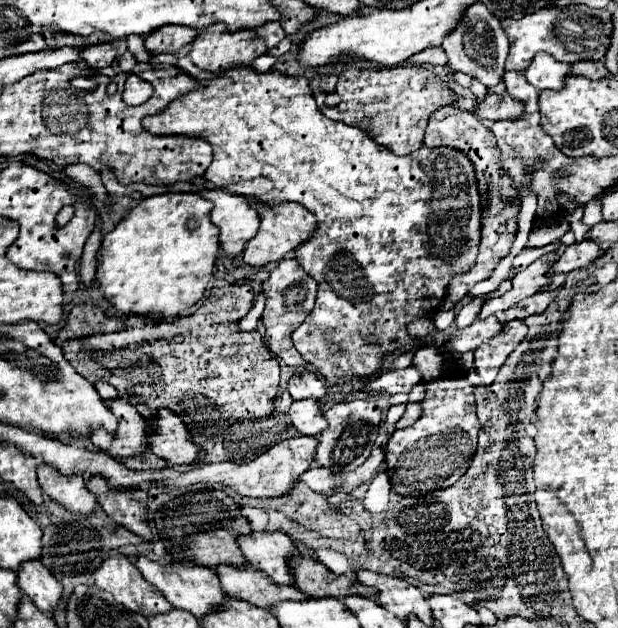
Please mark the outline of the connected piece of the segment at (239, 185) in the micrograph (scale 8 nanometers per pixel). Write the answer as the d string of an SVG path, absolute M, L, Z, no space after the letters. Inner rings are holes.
M241 65L241 67L233 67L233 69L225 69L225 71L223 71L223 73L219 73L219 75L217 75L217 77L213 77L213 79L201 79L201 81L199 81L199 85L197 85L197 89L193 89L193 91L189 91L189 93L187 93L187 95L181 95L181 99L177 99L177 101L173 101L173 103L169 103L169 107L167 107L167 109L165 109L165 111L163 111L163 113L157 113L157 115L149 115L149 117L145 117L145 119L143 119L143 127L145 127L145 129L147 129L147 131L149 131L149 133L153 133L153 135L187 135L187 137L201 137L201 139L205 139L205 141L209 141L209 143L211 143L211 147L213 147L213 161L211 161L211 165L209 165L209 169L207 169L207 171L205 171L205 179L207 179L207 181L211 181L211 183L213 183L213 185L217 185L217 187L221 187L221 189L227 189L227 191L229 191L229 193L237 193L237 195L243 195L243 197L251 197L251 199L253 199L253 201L255 201L255 203L265 203L265 205L277 205L277 203L283 203L283 201L293 201L293 203L299 203L299 205L303 205L303 207L307 207L307 209L309 209L309 211L311 211L311 213L313 213L313 215L315 215L315 217L317 217L317 219L319 219L319 229L317 229L317 233L315 233L315 235L313 235L313 239L309 239L309 241L307 241L307 243L303 243L303 245L301 245L301 247L299 247L299 249L297 249L297 251L295 251L295 259L297 259L297 261L299 261L299 265L301 265L301 267L303 267L303 269L305 269L305 273L307 273L307 275L311 275L311 277L313 277L313 279L315 279L315 281L317 281L317 285L319 285L319 293L317 293L317 303L315 303L315 309L313 309L313 311L311 311L311 313L309 313L309 315L307 315L307 319L305 319L305 321L303 321L303 323L301 323L301 325L299 325L299 329L297 329L297 331L295 331L295 333L293 333L293 335L291 335L291 339L293 339L293 345L295 345L295 349L297 349L297 351L299 351L299 353L301 353L301 355L303 355L303 359L305 359L305 361L309 361L309 363L311 363L311 365L313 365L313 367L315 367L315 369L317 369L317 371L319 371L319 373L321 373L321 375L323 375L323 377L325 377L325 381L327 381L327 385L329 385L329 387L333 387L333 385L343 385L343 383L347 383L347 381L355 381L355 379L369 379L369 377L373 377L373 375L377 375L377 373L381 373L381 367L383 367L383 357L385 357L385 355L391 355L391 353L397 353L397 351L403 351L403 349L407 349L407 347L409 347L409 345L411 345L411 343L413 343L413 341L415 341L415 337L411 337L411 335L409 335L409 333L407 333L407 325L409 325L409 323L411 323L411 321L415 321L415 319L419 319L419 317L429 317L429 315L435 315L435 311L437 311L437 310L438 310L438 308L439 308L439 306L440 306L440 305L441 305L441 303L442 303L442 302L443 302L443 299L445 299L445 297L446 297L446 294L447 294L447 285L449 285L449 281L451 281L451 277L455 277L455 275L461 275L461 273L465 273L465 271L469 271L469 269L471 269L471 267L473 267L473 263L475 263L475 259L477 259L477 247L479 247L479 237L481 237L481 231L479 231L479 229L481 229L481 205L479 205L479 191L477 191L477 181L475 181L475 171L473 171L473 165L471 165L471 161L469 161L469 159L467 159L467 155L465 155L465 153L461 153L461 151L457 151L457 149L449 149L449 147L435 147L435 149L429 149L429 147L425 147L425 145L423 145L423 147L421 147L421 149L417 149L417 151L415 151L415 153L411 153L411 155L407 155L407 157L397 157L397 155L393 155L393 153L391 153L391 151L387 151L387 149L385 149L385 147L381 147L381 145L377 145L377 143L375 143L375 141L373 141L373 139L371 139L371 137L369 137L369 135L367 135L367 133L365 133L365 131L361 131L361 129L359 129L359 127L351 127L351 125L345 125L345 123L341 123L341 121L331 121L331 119L327 119L327 117L325 117L325 115L323 115L323 113L321 113L321 111L319 111L319 107L317 107L317 103L315 103L315 97L313 97L313 91L311 91L311 87L309 87L309 81L307 81L307 79L305 79L305 77L289 77L289 75L283 75L283 73L279 73L279 71L267 71L267 73L257 73L257 71L255 71L255 69L253 69L253 67L245 67L245 65ZM345 301L351 301L351 303L353 303L353 305L351 305L351 307L349 307L349 309L347 309L347 311L345 311L345 313L343 313L343 323L341 323L341 326L339 326L339 325L338 325L338 326L335 326L335 329L334 329L334 333L341 333L341 327L345 327L345 323L349 323L349 315L353 315L353 311L361 311L361 307L369 307L369 305L373 305L373 307L369 307L369 315L373 315L373 319L377 319L377 323L381 323L381 331L379 331L379 333L377 333L377 327L373 327L373 329L371 329L371 327L369 327L369 321L367 321L367 323L363 323L363 325L365 325L365 327L359 327L359 329L367 329L367 331L353 331L353 333L341 333L341 335L337 335L337 339L333 339L333 341L332 341L332 342L331 342L331 343L329 343L329 339L331 339L331 337L329 337L329 335L327 335L327 337L325 337L325 335L323 335L323 315L339 315L339 313L341 313L341 305L345 305ZM369 335L373 335L373 337L374 337L374 341L373 341L373 342L372 342L372 343L371 343L371 342L366 342L366 336L369 336ZM331 345L337 345L337 347L339 347L339 353L333 353L333 351L331 351Z

